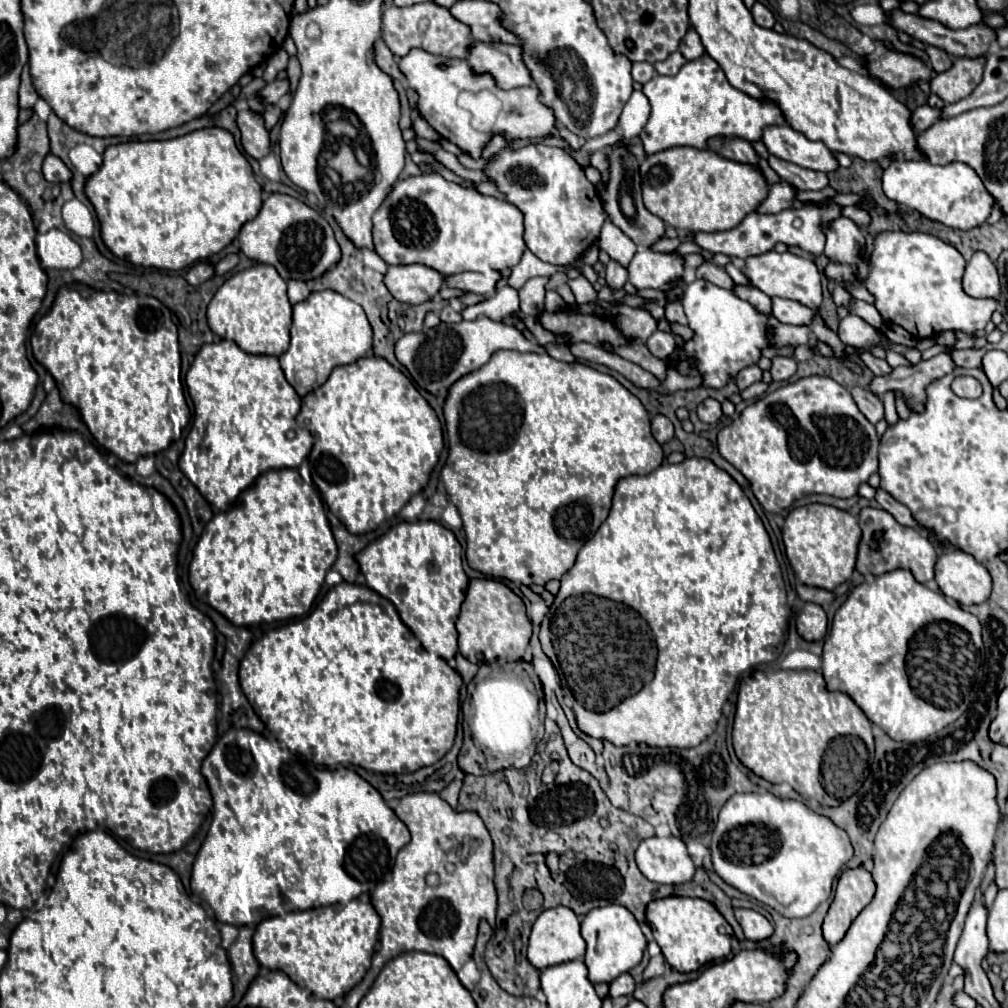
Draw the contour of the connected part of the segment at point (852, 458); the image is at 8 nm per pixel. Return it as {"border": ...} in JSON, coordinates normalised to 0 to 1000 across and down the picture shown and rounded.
{"border":[[[803,373],[779,381],[743,401],[735,409],[733,417],[735,421],[723,421],[713,429],[711,444],[715,452],[743,476],[753,500],[765,510],[783,504],[789,496],[803,490],[844,494],[848,492],[852,480],[860,478],[860,474],[870,468],[872,433],[868,423],[854,411],[844,389],[826,375]]]}

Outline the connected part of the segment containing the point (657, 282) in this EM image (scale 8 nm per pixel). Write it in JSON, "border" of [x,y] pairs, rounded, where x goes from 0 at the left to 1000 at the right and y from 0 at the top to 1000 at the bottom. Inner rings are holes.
{"border":[[[634,246],[624,262],[624,280],[630,286],[658,288],[674,282],[678,276],[678,258],[674,252],[656,252]]]}

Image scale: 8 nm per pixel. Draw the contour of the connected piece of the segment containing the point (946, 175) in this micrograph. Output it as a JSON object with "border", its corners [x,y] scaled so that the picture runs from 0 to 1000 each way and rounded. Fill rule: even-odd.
{"border":[[[886,159],[876,171],[876,190],[890,202],[898,202],[918,216],[934,220],[945,228],[973,224],[987,202],[987,196],[979,190],[969,171],[953,161],[928,165],[920,159]]]}

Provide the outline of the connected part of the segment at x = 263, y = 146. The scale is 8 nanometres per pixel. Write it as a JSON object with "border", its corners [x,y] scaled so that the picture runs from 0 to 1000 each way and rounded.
{"border":[[[239,109],[235,111],[235,125],[237,129],[241,129],[239,145],[247,155],[259,159],[267,153],[267,131],[259,115],[251,115],[251,111]]]}

